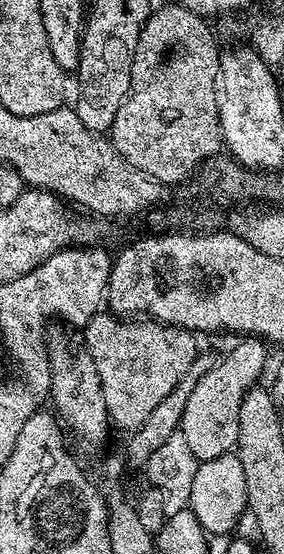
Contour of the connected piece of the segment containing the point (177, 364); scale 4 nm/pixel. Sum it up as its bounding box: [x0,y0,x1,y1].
[84,314,199,430]

